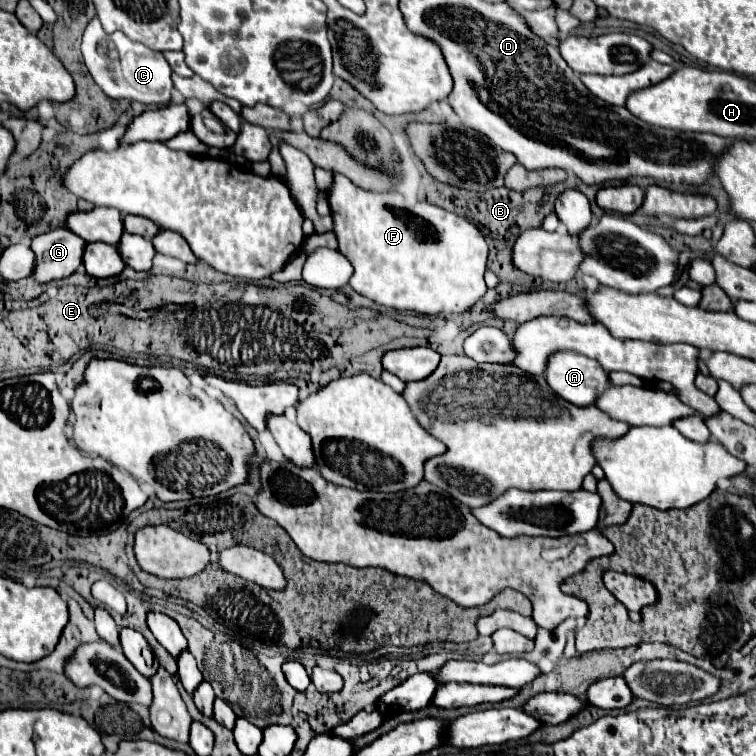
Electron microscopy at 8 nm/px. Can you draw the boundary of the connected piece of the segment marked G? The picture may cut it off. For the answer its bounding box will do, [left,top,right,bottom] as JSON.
[30,226,86,282]

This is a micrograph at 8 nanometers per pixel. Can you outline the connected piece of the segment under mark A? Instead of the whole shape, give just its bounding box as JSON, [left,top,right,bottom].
[544,350,610,406]

